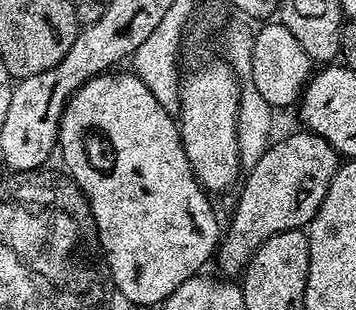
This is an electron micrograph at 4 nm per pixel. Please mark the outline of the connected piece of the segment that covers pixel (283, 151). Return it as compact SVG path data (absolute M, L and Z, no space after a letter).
M297 129L294 135L285 135L281 140L270 142L269 148L255 161L255 165L248 168L243 182L240 184L241 191L236 192L237 204L235 213L227 224L227 230L220 236L220 246L216 250L215 264L225 277L237 277L244 272L249 264L249 259L267 241L267 237L275 237L275 233L284 231L299 231L308 228L309 222L315 217L323 197L327 197L327 189L335 177L339 166L337 150L323 137L319 137L308 129Z

